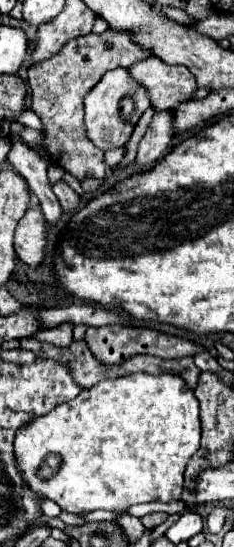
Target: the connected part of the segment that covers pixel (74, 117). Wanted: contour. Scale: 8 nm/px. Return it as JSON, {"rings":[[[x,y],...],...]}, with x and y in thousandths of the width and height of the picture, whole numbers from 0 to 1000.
{"rings":[[[462,53],[436,64],[376,60],[350,68],[316,68],[316,75],[291,75],[291,82],[274,82],[248,101],[128,122],[120,155],[137,163],[137,203],[179,218],[197,232],[188,269],[256,305],[291,309],[342,331],[359,324],[436,327],[453,316],[444,276],[368,258],[368,229],[350,229],[350,185],[368,170],[385,170],[385,163],[436,144],[462,126],[496,126],[513,119],[556,122],[624,104],[641,104],[641,90],[598,86],[573,75],[573,64]]]}

